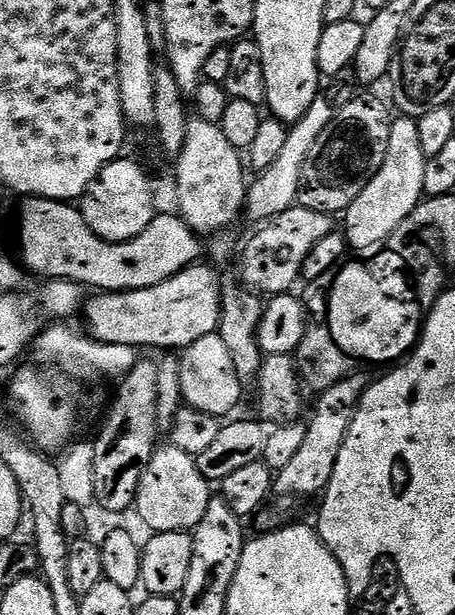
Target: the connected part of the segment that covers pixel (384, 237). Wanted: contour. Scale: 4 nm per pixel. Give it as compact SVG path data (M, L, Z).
M405 115L393 119L386 158L378 174L374 174L366 190L362 190L362 194L354 198L348 211L343 213L342 231L348 238L349 249L362 253L370 246L389 242L398 226L425 199L422 182L426 178L427 165L428 161L422 154L422 142L418 139L416 120Z

